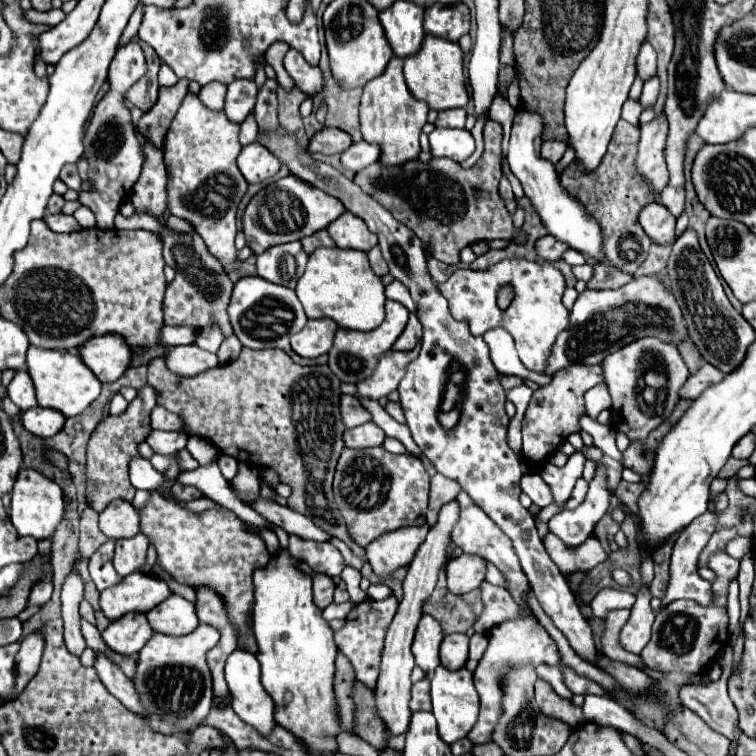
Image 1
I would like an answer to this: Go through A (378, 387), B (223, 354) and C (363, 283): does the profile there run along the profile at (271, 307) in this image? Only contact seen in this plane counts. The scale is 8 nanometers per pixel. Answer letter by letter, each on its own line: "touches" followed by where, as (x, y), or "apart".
A: apart
B: touches (238, 339)
C: touches (301, 304)

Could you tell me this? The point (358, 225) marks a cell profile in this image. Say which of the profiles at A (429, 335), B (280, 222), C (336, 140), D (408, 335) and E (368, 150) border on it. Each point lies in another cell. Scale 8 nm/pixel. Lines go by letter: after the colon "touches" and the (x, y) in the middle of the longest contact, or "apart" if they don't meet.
A: touches (364, 223)
B: touches (335, 219)
C: apart
D: apart
E: apart

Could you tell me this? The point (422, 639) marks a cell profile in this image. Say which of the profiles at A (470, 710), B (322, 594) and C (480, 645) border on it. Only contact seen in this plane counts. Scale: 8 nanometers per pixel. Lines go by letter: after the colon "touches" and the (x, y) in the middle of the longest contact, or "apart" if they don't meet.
A: touches (434, 672)
B: apart
C: apart

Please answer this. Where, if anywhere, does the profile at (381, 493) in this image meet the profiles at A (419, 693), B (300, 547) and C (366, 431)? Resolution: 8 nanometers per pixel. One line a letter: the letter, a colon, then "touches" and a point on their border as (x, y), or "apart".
A: apart
B: apart
C: touches (363, 447)

